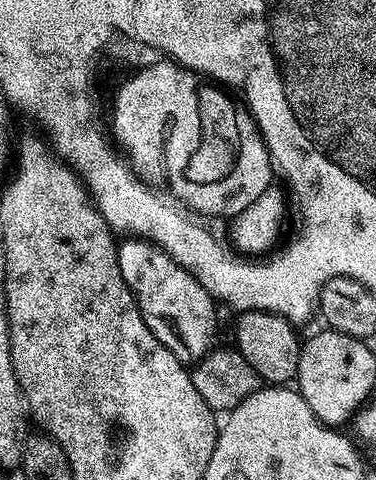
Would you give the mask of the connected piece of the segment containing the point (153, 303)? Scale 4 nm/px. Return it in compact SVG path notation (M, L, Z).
M148 238L127 239L129 240L124 244L122 241L118 245L121 278L125 278L129 290L135 295L135 301L139 303L139 309L145 318L145 326L153 330L157 342L164 344L180 362L188 366L194 365L196 360L211 351L213 341L216 339L214 320L216 301L207 293L205 286L201 286L197 277L189 274L189 270L181 267L164 248L160 248L154 241Z

